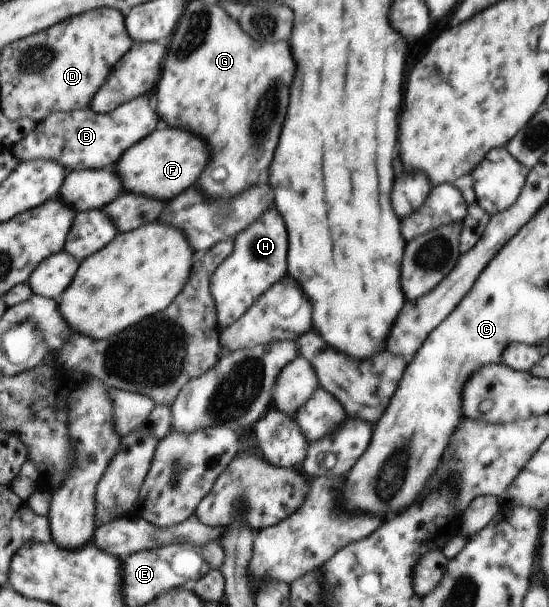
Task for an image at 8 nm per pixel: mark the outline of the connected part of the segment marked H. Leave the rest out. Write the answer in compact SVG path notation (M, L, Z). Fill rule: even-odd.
M275 206L265 209L254 223L236 234L234 250L215 269L210 278L210 291L216 304L220 327L239 320L267 289L288 274L287 230Z

